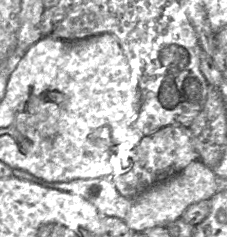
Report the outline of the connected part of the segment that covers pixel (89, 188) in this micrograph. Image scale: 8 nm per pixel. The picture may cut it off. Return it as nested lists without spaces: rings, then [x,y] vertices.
[[[110,178],[76,179],[70,182],[48,183],[45,187],[78,195],[93,204],[100,215],[125,218],[131,198],[119,194]]]

